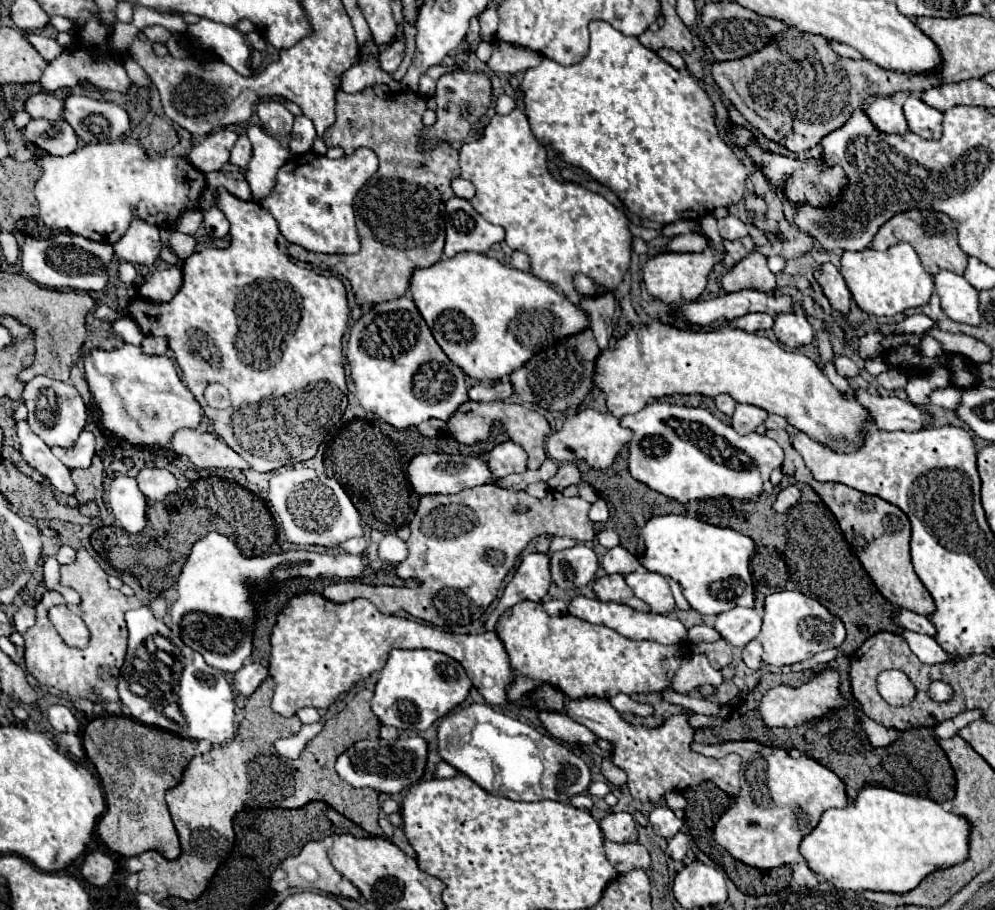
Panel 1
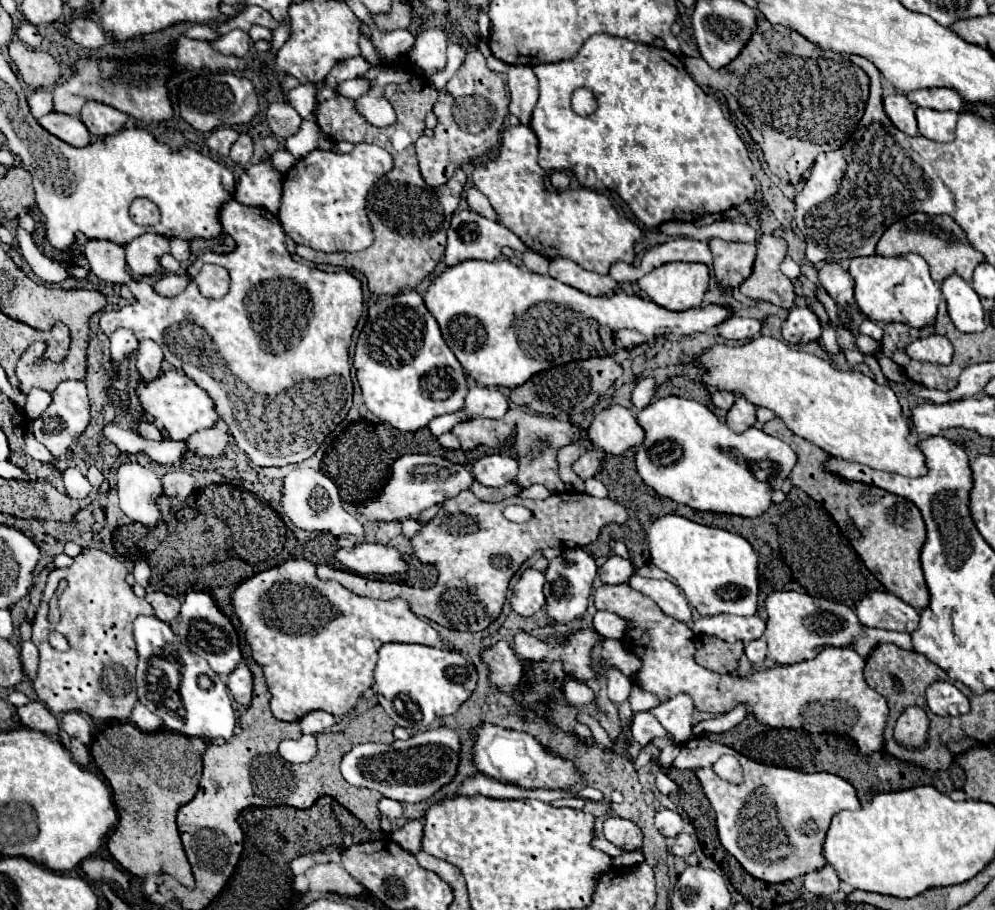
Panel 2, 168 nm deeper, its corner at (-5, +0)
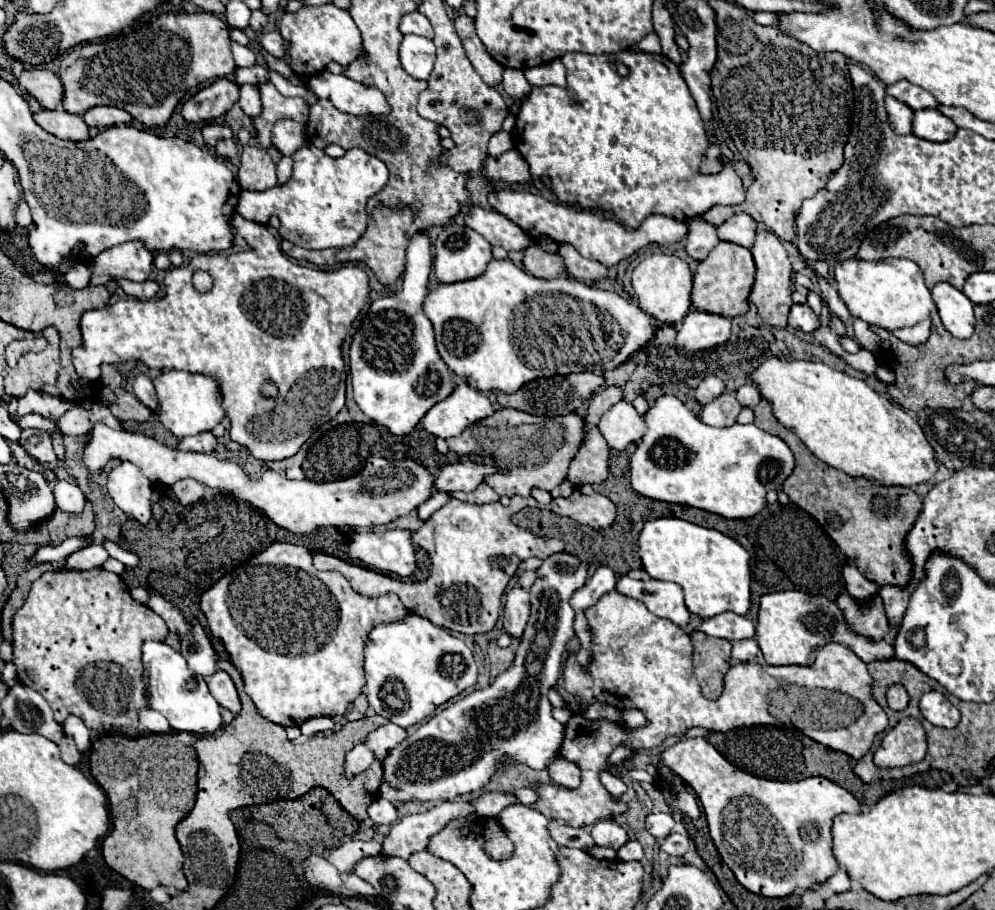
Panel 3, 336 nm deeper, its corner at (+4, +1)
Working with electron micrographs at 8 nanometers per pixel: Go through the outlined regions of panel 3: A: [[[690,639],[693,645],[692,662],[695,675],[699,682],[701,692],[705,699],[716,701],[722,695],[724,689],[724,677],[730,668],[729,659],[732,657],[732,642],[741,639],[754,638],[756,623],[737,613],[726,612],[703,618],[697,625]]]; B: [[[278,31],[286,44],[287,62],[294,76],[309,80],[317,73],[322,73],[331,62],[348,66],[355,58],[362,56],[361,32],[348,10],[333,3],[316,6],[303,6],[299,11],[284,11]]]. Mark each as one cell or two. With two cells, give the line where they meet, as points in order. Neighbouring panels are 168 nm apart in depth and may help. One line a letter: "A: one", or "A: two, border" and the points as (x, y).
A: two, border (695, 631), (698, 630), (707, 635), (727, 638), (731, 642)
B: one

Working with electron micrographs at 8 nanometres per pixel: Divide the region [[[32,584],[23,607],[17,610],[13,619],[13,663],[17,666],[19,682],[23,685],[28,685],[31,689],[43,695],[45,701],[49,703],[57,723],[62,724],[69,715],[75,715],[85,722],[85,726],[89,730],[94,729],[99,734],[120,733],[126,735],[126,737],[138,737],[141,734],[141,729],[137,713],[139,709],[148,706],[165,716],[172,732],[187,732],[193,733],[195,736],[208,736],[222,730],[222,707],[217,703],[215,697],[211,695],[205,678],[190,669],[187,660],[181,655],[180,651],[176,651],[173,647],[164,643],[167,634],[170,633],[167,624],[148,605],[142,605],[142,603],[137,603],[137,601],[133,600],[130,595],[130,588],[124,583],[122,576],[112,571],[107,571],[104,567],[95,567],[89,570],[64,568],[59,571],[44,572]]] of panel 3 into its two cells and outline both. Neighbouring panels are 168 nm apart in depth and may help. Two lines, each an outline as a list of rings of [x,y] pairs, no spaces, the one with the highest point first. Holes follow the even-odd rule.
[[[104,567],[44,572],[32,584],[23,607],[13,619],[13,663],[17,666],[19,682],[43,695],[59,724],[69,715],[75,715],[89,730],[99,734],[140,736],[137,713],[148,706],[141,647],[148,640],[165,640],[170,633],[165,621],[148,605],[133,600],[122,576]]]
[[[148,640],[141,647],[148,707],[164,715],[172,732],[208,736],[222,730],[221,706],[211,695],[205,678],[190,669],[180,651],[164,641]]]

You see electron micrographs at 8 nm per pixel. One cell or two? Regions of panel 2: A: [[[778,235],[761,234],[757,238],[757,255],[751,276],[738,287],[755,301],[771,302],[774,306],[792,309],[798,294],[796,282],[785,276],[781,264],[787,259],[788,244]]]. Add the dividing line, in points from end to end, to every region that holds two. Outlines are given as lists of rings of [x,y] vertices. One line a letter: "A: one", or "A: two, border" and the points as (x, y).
A: one

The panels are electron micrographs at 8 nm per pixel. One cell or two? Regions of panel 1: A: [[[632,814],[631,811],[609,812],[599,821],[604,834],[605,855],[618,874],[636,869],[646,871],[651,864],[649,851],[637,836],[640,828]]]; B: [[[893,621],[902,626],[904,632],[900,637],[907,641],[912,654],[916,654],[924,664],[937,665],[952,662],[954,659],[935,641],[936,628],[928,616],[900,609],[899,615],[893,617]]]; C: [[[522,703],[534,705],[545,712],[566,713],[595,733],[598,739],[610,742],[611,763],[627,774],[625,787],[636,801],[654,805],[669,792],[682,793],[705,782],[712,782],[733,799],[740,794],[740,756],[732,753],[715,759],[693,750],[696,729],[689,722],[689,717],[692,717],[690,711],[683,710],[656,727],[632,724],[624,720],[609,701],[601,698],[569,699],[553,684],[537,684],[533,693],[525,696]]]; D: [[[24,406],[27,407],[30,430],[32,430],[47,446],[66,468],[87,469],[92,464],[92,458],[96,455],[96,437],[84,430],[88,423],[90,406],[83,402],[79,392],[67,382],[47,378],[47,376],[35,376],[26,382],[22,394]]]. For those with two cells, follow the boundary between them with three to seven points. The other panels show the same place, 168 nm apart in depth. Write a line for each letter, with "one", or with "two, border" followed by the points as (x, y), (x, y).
A: two, border (604, 839), (616, 842), (639, 840)
B: two, border (904, 630), (917, 631), (933, 637)
C: one
D: two, border (83, 429), (70, 447), (55, 446), (52, 449)

